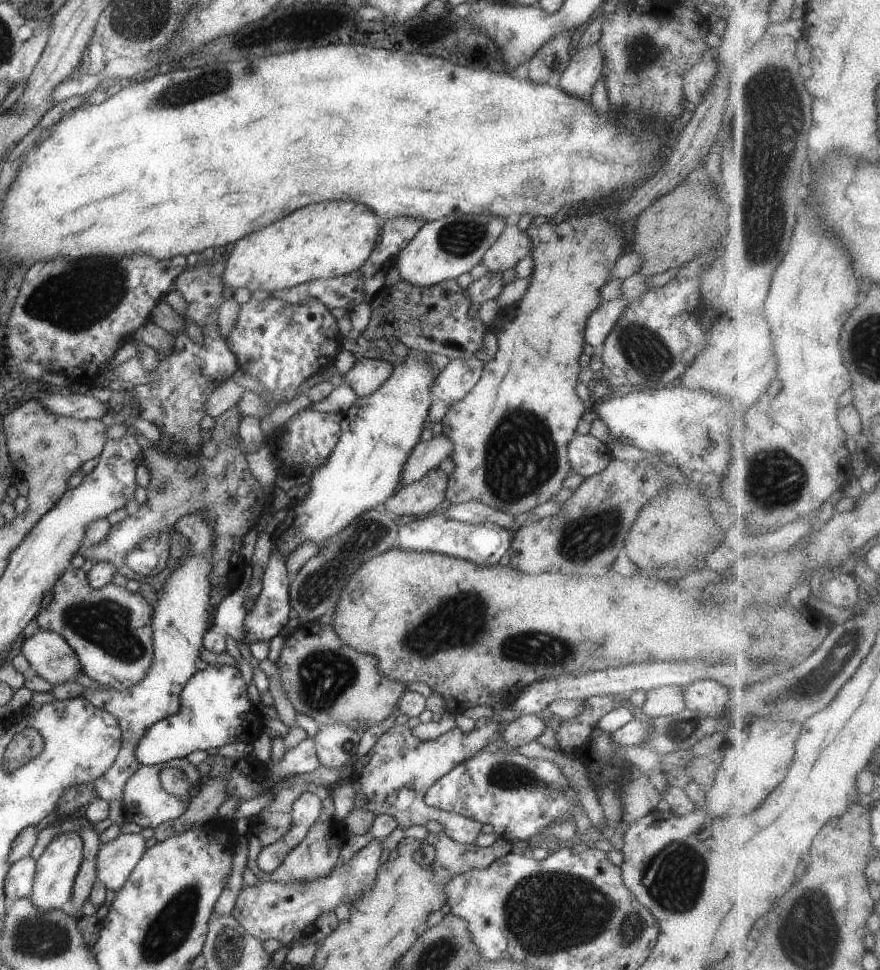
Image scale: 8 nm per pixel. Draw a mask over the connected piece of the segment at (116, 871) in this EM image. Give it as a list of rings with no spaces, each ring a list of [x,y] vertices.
[[[120,833],[116,839],[102,845],[96,855],[97,881],[102,881],[107,886],[107,890],[112,889],[117,893],[145,853],[146,841],[140,833]]]

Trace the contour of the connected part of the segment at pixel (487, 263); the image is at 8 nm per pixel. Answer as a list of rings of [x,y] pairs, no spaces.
[[[508,224],[482,261],[489,274],[503,274],[515,268],[524,257],[530,257],[532,249],[527,232],[522,232],[515,224]]]

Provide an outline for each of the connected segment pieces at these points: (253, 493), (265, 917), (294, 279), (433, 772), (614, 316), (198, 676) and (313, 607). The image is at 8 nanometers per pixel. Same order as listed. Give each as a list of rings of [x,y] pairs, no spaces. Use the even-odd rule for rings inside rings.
[[[232,407],[215,419],[212,438],[201,446],[197,459],[177,457],[170,450],[160,450],[143,432],[134,435],[144,458],[142,464],[151,474],[146,504],[137,506],[122,522],[115,524],[105,541],[93,547],[84,543],[78,553],[86,560],[111,562],[122,576],[148,584],[154,592],[160,593],[168,578],[168,568],[153,577],[139,575],[127,566],[127,554],[147,538],[168,532],[183,516],[202,512],[213,529],[213,572],[209,595],[211,608],[215,610],[226,595],[245,584],[247,566],[240,551],[242,536],[256,528],[256,518],[266,513],[265,504],[270,504],[270,494],[266,496],[258,480],[250,474],[248,461],[239,445],[242,417],[242,412]]]
[[[372,838],[352,860],[340,862],[337,869],[321,879],[293,885],[258,881],[256,885],[245,886],[236,899],[232,914],[249,935],[262,943],[272,938],[285,945],[299,939],[307,934],[305,930],[314,925],[322,913],[335,912],[335,908],[342,903],[350,903],[352,906],[354,901],[370,890],[380,868],[384,840]]]
[[[322,202],[296,210],[235,242],[221,274],[222,284],[228,288],[248,288],[256,295],[261,290],[273,293],[306,281],[352,274],[372,254],[384,223],[378,214],[358,202]]]
[[[481,717],[475,722],[470,732],[462,732],[455,727],[436,739],[425,741],[412,734],[409,724],[394,723],[386,730],[370,749],[370,760],[352,776],[352,788],[355,788],[354,806],[378,815],[393,816],[401,829],[410,828],[415,824],[425,826],[428,820],[442,824],[444,830],[453,841],[475,845],[475,840],[483,826],[478,821],[466,818],[463,814],[438,810],[425,803],[428,789],[447,772],[450,772],[461,762],[476,756],[484,746],[502,740],[507,722],[498,722],[491,717]]]
[[[624,297],[614,301],[603,300],[600,306],[587,318],[584,329],[586,342],[599,351],[606,340],[607,334],[618,322],[623,310],[628,305],[629,302]]]
[[[208,665],[203,671],[195,672],[186,682],[181,694],[181,710],[167,719],[155,722],[138,741],[135,755],[140,765],[166,764],[172,759],[181,759],[196,750],[218,748],[226,744],[246,742],[252,744],[263,733],[262,719],[256,706],[248,699],[247,682],[237,667],[231,665]]]
[[[382,508],[372,509],[371,511],[361,514],[332,539],[322,542],[322,545],[324,545],[325,542],[330,542],[330,544],[327,544],[326,547],[321,550],[320,554],[314,555],[306,561],[292,577],[292,582],[289,584],[289,601],[302,623],[316,618],[318,619],[322,614],[326,614],[326,612],[332,614],[332,610],[335,610],[336,603],[338,602],[346,581],[349,581],[350,575],[353,575],[353,572],[357,571],[357,568],[361,567],[361,564],[365,563],[369,558],[398,546],[400,524],[392,520],[389,514],[390,512],[386,512],[386,510]]]

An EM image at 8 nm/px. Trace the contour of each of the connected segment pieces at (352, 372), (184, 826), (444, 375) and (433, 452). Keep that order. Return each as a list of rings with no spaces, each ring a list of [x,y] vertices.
[[[362,356],[360,360],[355,360],[353,367],[347,373],[344,373],[342,377],[359,397],[367,397],[374,394],[386,382],[392,371],[393,366],[390,361],[386,359],[369,359]]]
[[[210,779],[199,788],[189,800],[184,814],[177,819],[163,822],[154,828],[158,843],[172,836],[178,836],[189,828],[204,826],[218,818],[219,806],[227,800],[223,779]]]
[[[470,355],[451,360],[431,380],[431,399],[428,420],[434,424],[441,422],[448,409],[466,396],[482,376],[485,364]]]
[[[444,434],[427,442],[418,442],[414,451],[410,452],[406,459],[401,474],[402,484],[418,482],[431,470],[438,469],[440,462],[452,458],[452,454],[453,443]]]

